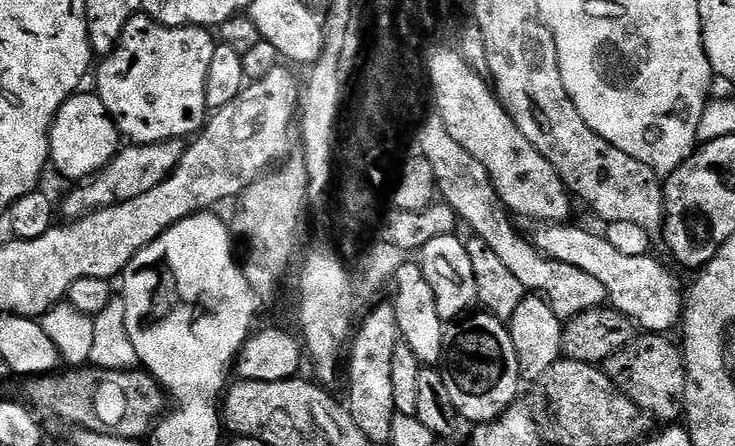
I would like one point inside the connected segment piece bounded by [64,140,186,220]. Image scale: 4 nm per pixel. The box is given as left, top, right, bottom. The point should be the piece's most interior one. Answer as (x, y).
(137, 168)

